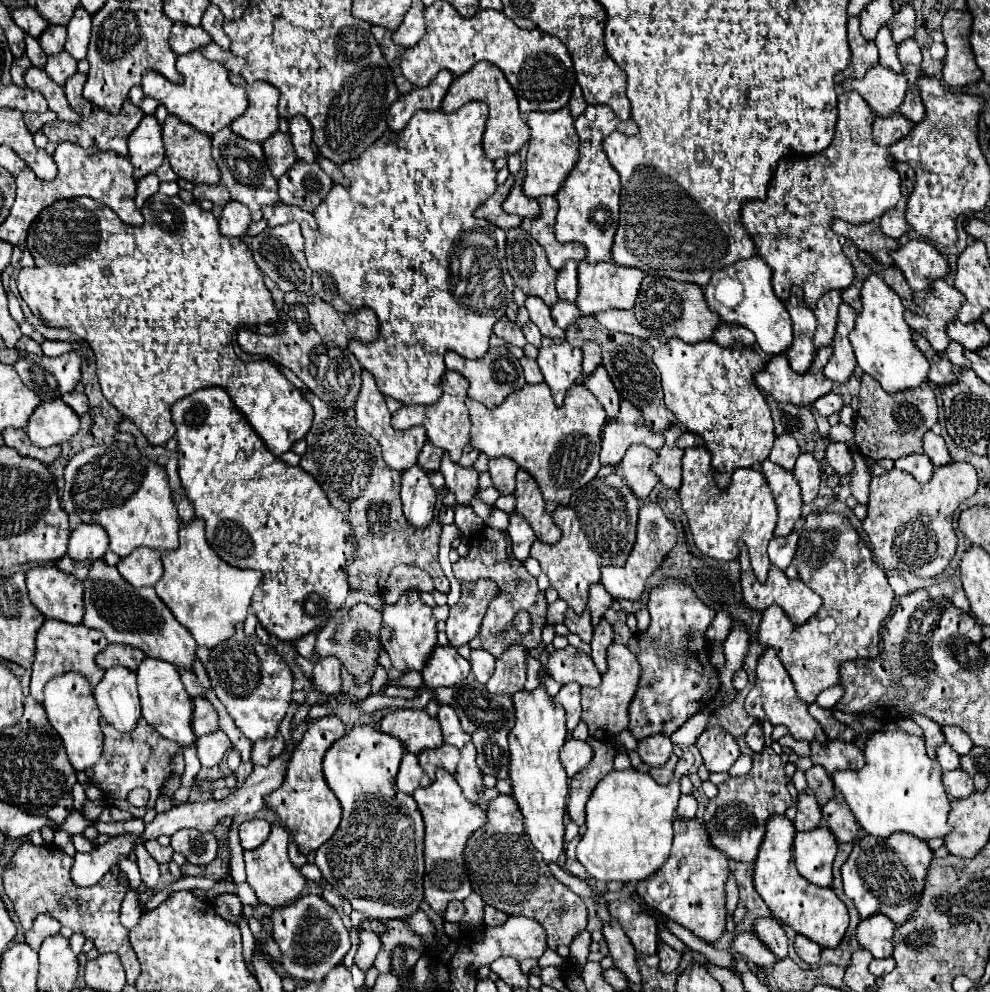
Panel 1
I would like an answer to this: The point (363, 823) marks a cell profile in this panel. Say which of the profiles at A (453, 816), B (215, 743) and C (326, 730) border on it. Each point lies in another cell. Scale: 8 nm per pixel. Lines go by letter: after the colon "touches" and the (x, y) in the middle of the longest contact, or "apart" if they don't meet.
A: touches (423, 844)
B: apart
C: touches (331, 790)

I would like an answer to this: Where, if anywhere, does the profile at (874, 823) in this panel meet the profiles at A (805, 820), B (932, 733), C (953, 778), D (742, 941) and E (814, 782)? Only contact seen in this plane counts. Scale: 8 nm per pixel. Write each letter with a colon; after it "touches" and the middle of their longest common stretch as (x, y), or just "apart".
A: apart
B: touches (928, 753)
C: touches (942, 781)
D: apart
E: touches (832, 782)

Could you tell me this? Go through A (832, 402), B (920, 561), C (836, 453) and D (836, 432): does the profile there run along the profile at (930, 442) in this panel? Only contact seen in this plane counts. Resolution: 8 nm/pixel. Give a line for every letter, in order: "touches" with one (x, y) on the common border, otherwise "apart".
A: apart
B: touches (943, 464)
C: apart
D: apart

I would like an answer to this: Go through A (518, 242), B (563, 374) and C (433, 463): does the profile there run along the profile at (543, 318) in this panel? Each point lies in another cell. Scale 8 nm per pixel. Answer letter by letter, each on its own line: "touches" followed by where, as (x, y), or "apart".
A: touches (541, 299)
B: touches (553, 338)
C: apart

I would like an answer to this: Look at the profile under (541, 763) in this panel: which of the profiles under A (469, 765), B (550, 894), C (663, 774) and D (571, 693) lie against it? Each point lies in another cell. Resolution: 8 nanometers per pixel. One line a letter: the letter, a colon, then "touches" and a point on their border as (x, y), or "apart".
A: apart
B: touches (525, 833)
C: apart
D: touches (564, 712)

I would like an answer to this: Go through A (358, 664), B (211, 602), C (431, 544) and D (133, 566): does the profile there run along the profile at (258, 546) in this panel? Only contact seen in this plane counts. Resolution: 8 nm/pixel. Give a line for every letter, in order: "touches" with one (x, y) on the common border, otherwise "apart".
A: touches (329, 618)
B: touches (230, 563)
C: touches (339, 511)
D: apart

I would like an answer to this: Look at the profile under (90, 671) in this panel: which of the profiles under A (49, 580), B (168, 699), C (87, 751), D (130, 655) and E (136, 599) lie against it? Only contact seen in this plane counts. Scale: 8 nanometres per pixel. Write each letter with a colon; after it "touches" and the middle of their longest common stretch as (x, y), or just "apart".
A: touches (64, 621)
B: apart
C: touches (64, 673)
D: touches (97, 662)
E: touches (96, 629)

